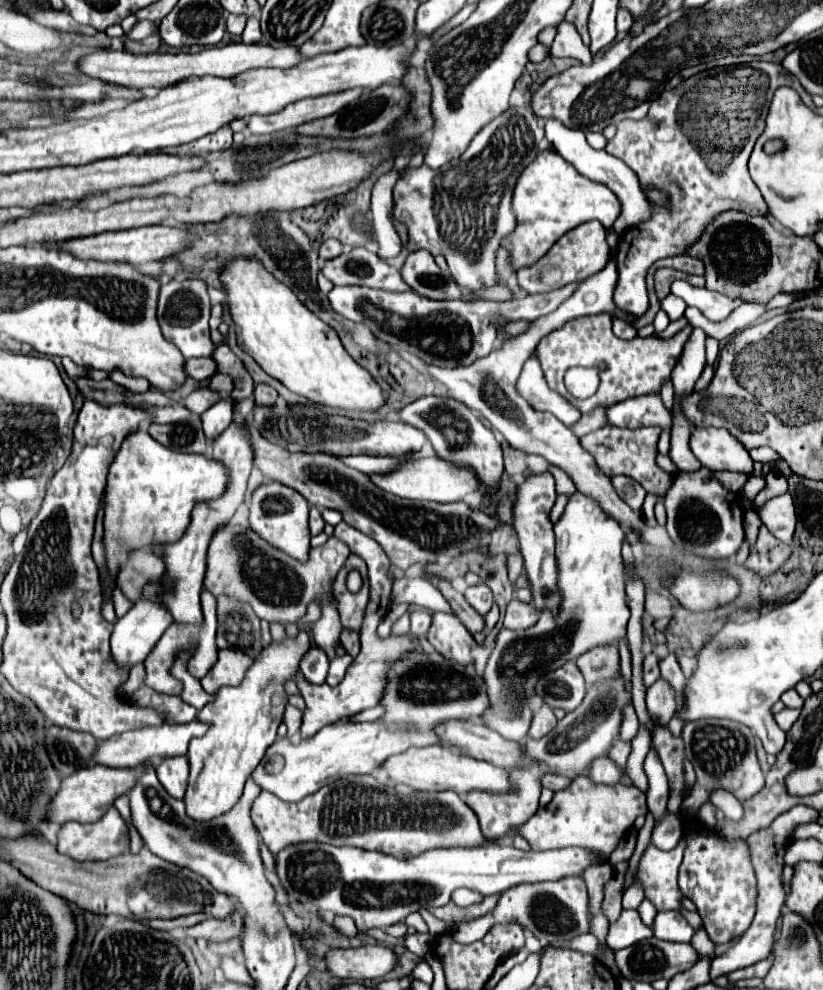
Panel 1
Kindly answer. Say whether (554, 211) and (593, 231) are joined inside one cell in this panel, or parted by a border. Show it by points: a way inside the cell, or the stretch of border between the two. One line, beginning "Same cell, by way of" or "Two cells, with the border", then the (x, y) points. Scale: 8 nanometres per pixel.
Two cells, with the border (514, 274), (518, 273), (521, 269), (528, 269), (530, 266), (537, 264), (568, 230), (580, 226), (584, 222), (599, 220), (602, 226), (607, 229)

